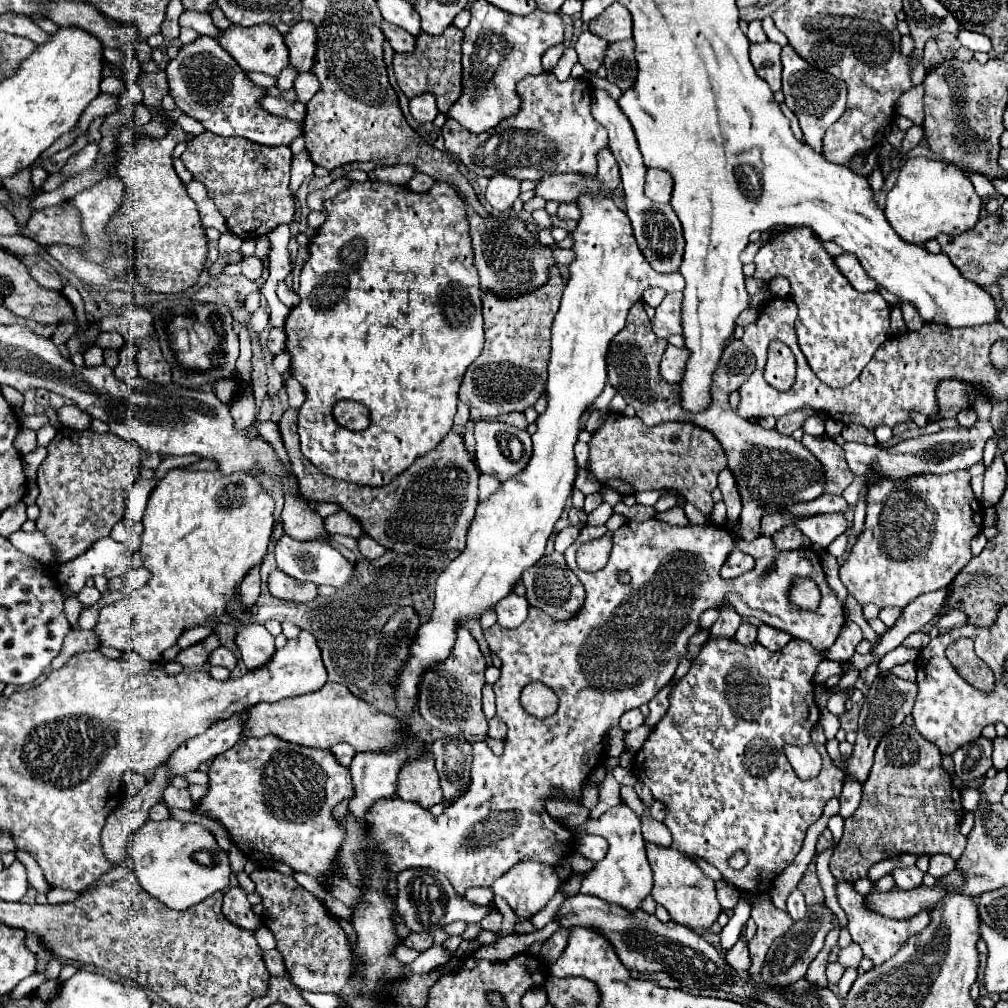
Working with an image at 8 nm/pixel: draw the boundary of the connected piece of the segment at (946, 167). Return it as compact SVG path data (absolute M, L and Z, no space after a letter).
M913 157L905 161L895 187L887 195L885 217L901 239L925 245L941 233L963 233L971 229L971 225L979 221L983 207L983 199L975 193L965 171L951 163Z

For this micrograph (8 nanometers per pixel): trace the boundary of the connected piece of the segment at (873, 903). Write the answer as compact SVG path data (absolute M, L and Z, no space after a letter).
M921 885L921 889L915 891L901 891L901 889L891 889L887 893L869 893L867 903L871 909L893 917L893 919L907 919L913 917L915 913L919 913L921 909L933 909L931 905L935 905L941 895L947 893L943 891L943 887L935 885L935 887L925 887Z

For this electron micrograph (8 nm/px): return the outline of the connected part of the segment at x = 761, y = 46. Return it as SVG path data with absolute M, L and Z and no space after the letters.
M773 41L765 43L753 43L751 45L751 63L761 79L765 79L771 87L771 91L781 89L781 45Z

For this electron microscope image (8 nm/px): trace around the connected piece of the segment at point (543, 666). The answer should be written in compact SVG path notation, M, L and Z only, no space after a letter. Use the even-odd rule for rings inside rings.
M649 519L643 523L633 521L633 527L629 523L623 523L613 533L613 549L607 565L597 573L581 571L575 561L577 549L587 541L603 537L605 533L605 525L585 525L575 543L563 553L569 569L579 577L587 591L581 611L571 621L555 623L541 609L531 607L527 621L521 623L517 629L505 631L499 625L495 625L489 631L485 631L485 639L491 651L497 653L497 657L501 659L501 677L493 685L493 689L497 695L497 717L507 725L507 735L503 739L505 751L501 755L495 755L483 741L475 741L469 793L449 803L445 807L445 813L439 817L431 815L421 805L415 805L413 801L403 801L399 797L379 801L367 813L367 823L371 827L373 837L393 837L389 883L389 891L393 897L397 891L397 873L413 867L431 867L443 873L451 881L453 889L459 895L463 895L471 887L491 887L495 879L499 879L503 873L507 873L507 869L515 867L519 861L535 859L551 867L559 865L565 859L567 849L573 849L573 833L567 827L559 825L555 819L551 819L551 815L545 809L545 801L557 797L557 793L565 793L565 797L573 799L581 795L583 781L591 775L595 767L601 767L605 763L607 731L619 725L619 719L625 711L649 703L659 693L659 687L663 687L657 683L659 673L667 673L667 683L673 679L673 673L681 657L687 655L689 639L701 627L699 617L707 609L733 605L733 609L741 617L757 617L765 625L787 631L795 639L811 643L817 651L827 651L839 637L839 631L845 623L843 603L829 589L825 573L821 569L819 555L813 549L777 551L773 539L765 535L753 541L745 541L735 537L729 529L713 523L675 527L661 519ZM733 549L741 549L753 555L757 565L753 571L741 577L723 579L719 577L719 569L723 567L723 561L727 561ZM619 573L631 575L631 581L621 583ZM795 577L811 577L819 585L821 593L825 595L825 601L819 605L817 611L799 611L789 603L787 591ZM531 681L541 681L543 685L551 687L553 693L559 697L559 709L555 715L537 719L521 707L519 695L523 687Z

